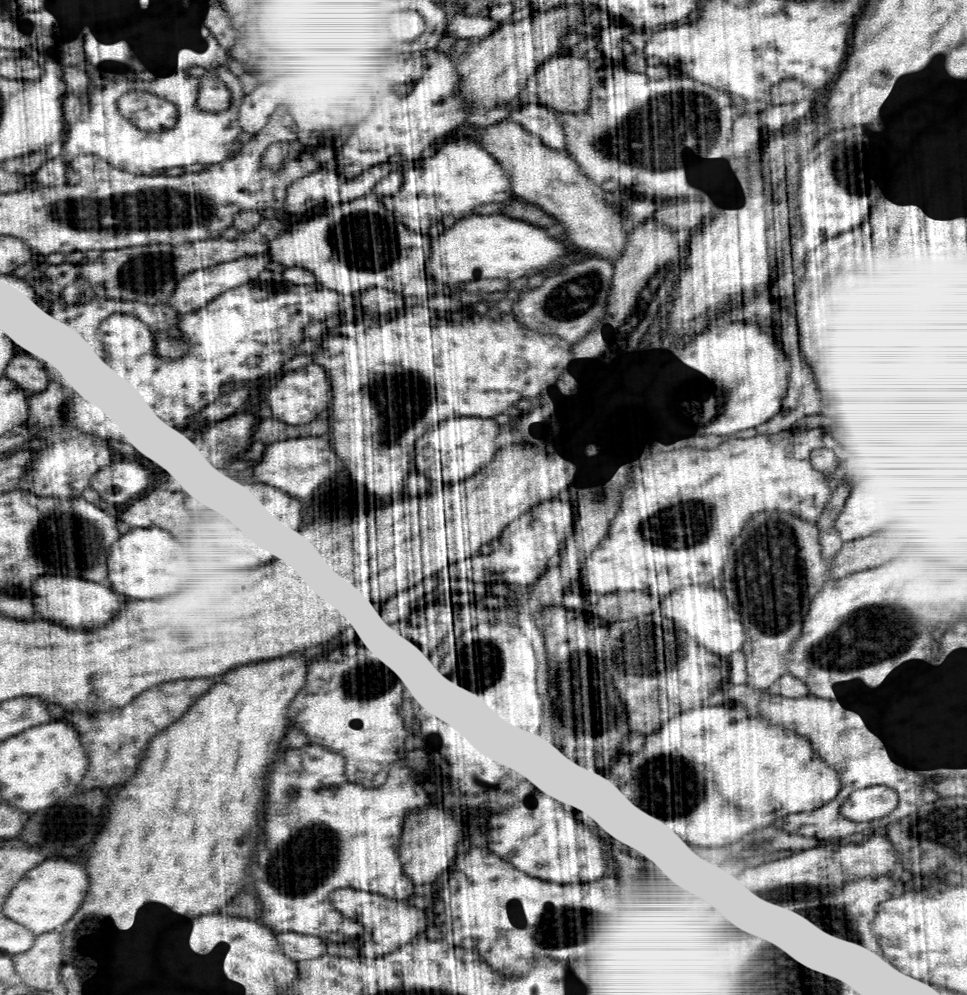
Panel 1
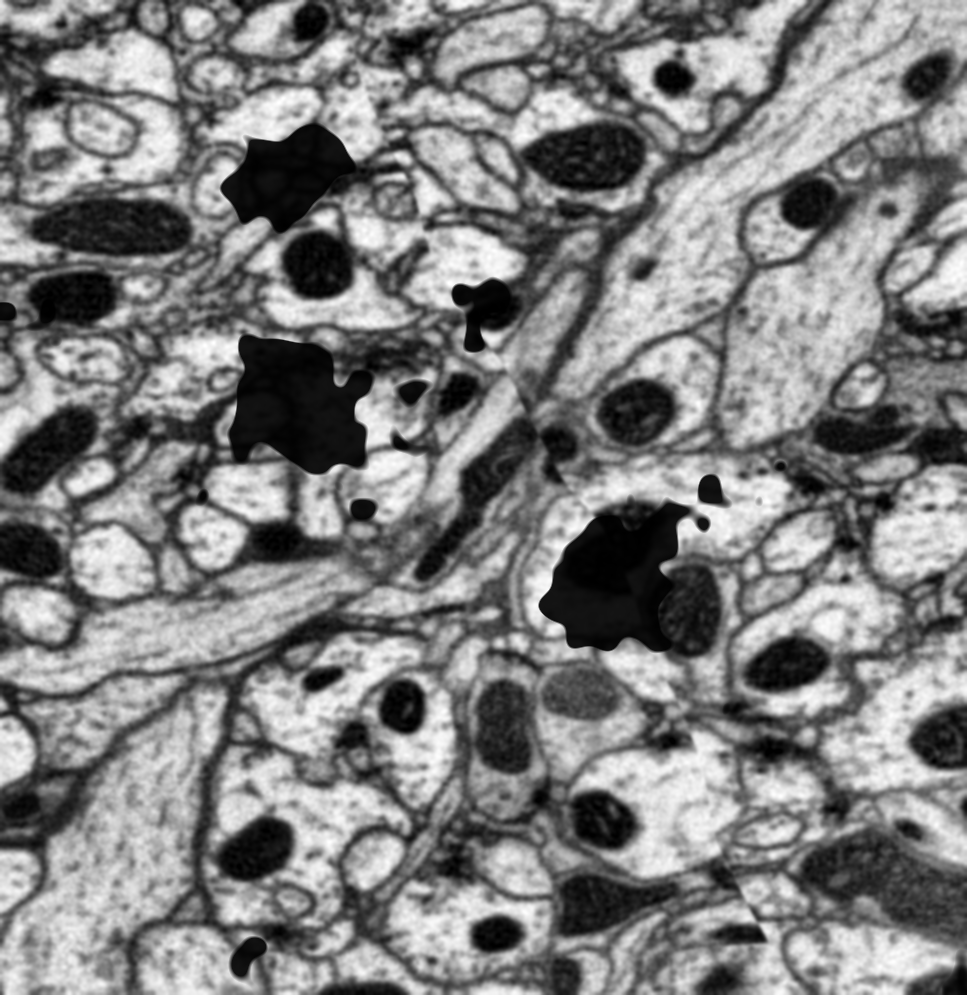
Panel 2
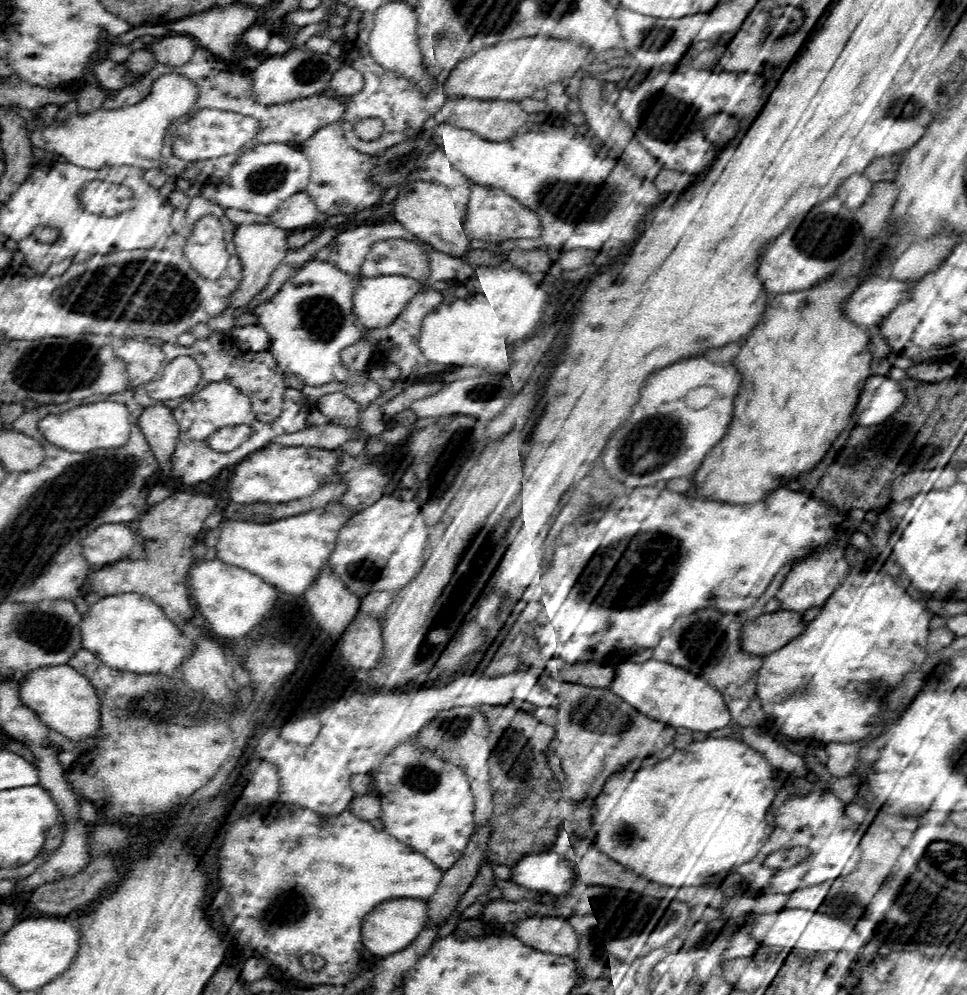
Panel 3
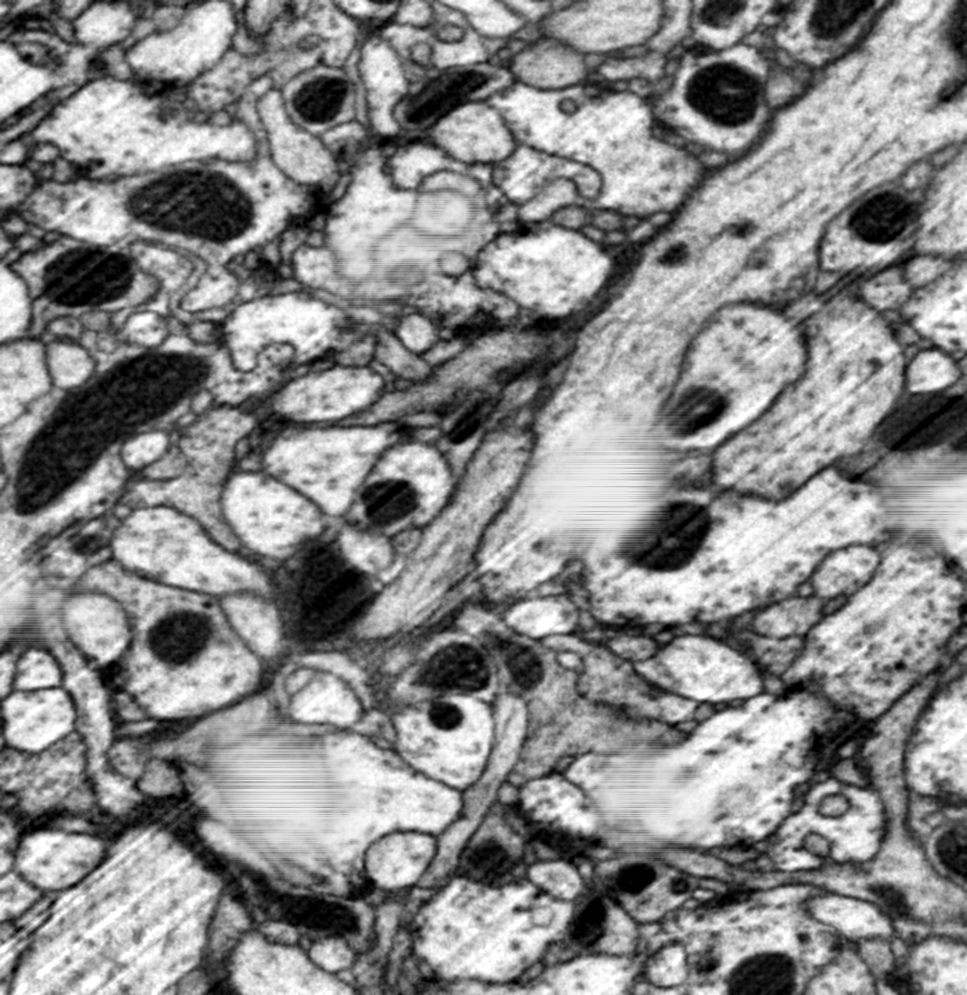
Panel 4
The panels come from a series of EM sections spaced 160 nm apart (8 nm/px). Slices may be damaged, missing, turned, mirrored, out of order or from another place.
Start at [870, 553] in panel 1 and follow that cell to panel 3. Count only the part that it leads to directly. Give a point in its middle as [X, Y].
[765, 635]

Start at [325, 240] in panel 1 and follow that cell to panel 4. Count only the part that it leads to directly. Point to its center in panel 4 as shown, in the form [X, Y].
[373, 207]

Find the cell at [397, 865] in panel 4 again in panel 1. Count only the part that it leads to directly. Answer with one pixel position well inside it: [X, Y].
[431, 839]

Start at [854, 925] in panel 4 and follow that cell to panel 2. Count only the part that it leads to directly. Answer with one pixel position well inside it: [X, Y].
[771, 893]

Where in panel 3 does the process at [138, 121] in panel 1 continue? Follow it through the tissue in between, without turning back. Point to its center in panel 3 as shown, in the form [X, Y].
[98, 198]

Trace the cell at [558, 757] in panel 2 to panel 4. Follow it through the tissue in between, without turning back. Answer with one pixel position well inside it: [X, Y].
[606, 679]

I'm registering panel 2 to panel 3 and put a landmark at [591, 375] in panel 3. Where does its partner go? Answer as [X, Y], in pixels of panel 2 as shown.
[588, 339]

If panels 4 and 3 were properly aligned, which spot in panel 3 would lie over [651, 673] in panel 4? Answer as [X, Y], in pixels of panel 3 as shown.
[626, 707]

